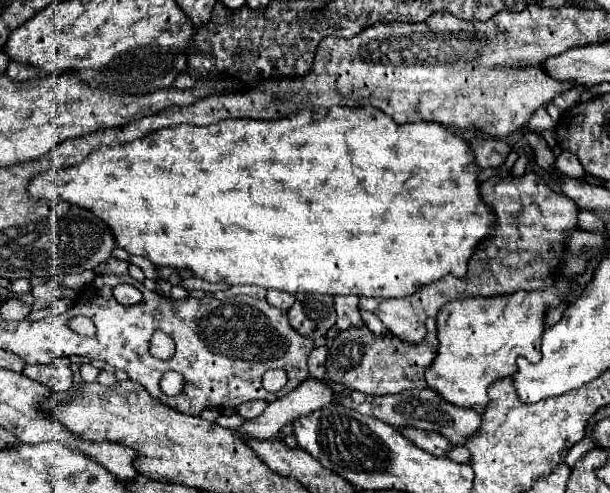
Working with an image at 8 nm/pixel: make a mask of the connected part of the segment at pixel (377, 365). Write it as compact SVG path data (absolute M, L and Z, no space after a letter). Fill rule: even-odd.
M428 318L428 334L420 344L410 344L388 336L374 336L364 326L350 326L330 342L330 352L326 360L328 368L326 378L344 384L350 390L360 390L372 396L398 394L408 388L426 388L424 370L434 360L436 350L438 350L438 338L434 318Z

